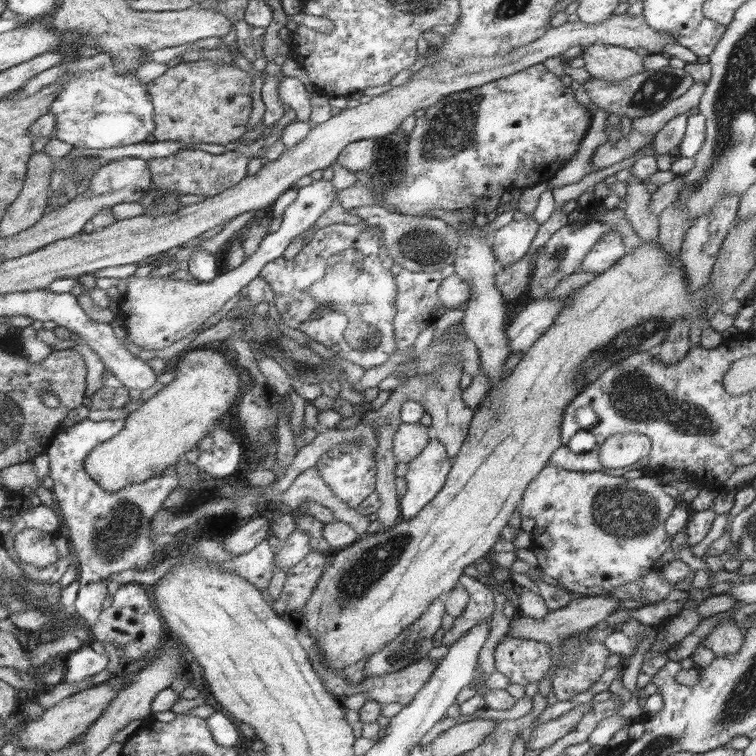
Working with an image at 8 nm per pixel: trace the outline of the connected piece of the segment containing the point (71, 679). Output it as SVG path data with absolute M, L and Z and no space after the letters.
M83 645L79 650L64 657L63 661L62 681L66 684L76 684L105 670L109 659L99 656L91 646Z

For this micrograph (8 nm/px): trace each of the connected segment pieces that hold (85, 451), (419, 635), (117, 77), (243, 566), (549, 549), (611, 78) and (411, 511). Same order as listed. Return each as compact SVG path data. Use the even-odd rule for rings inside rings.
M85 419L82 425L72 425L62 428L56 434L55 440L48 447L47 455L50 457L48 476L53 480L51 491L55 497L58 514L60 516L63 533L68 537L72 558L78 563L79 591L75 600L75 614L81 620L81 624L92 629L99 620L103 612L101 603L107 594L108 578L112 574L120 574L126 570L134 568L150 568L148 564L154 564L156 554L160 552L160 546L152 541L152 518L154 514L162 508L164 500L168 498L170 492L178 486L176 469L169 466L165 472L155 476L142 484L132 484L118 493L108 493L98 482L92 480L90 474L86 471L86 458L92 449L96 449L99 444L114 438L124 426L125 420L102 420L99 422Z
M443 598L434 600L428 607L428 610L426 610L418 620L415 620L410 626L404 628L404 631L402 631L394 641L388 643L388 645L374 653L374 655L369 656L368 662L364 664L363 670L366 675L363 680L406 668L406 666L418 662L421 658L428 657L432 648L437 645L433 637L436 632L440 630L441 618L444 616L444 613L446 613L442 601Z
M111 64L95 72L70 74L62 81L49 113L56 115L55 138L76 149L122 148L150 142L155 130L154 105L148 95L148 84L140 83L136 72L120 75Z
M267 541L256 546L250 553L236 556L232 560L223 561L220 564L214 564L220 570L234 572L248 580L252 586L261 591L268 589L268 585L274 575L272 572L272 558L274 549L269 546Z
M552 464L543 469L527 486L518 512L536 523L531 532L533 549L542 573L558 581L559 587L575 596L604 596L632 582L642 581L652 572L654 562L670 550L666 523L676 510L676 500L664 492L664 486L646 473L626 479L622 474L568 471Z
M589 45L580 56L590 77L610 84L622 83L644 72L644 56L634 50L611 45Z
M432 435L423 452L409 463L405 474L408 490L399 504L402 519L416 518L439 495L451 472L451 460L444 443Z

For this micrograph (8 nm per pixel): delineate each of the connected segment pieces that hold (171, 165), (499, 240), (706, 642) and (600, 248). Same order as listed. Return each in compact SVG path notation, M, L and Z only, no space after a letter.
M182 150L167 158L148 160L151 179L162 190L176 191L178 194L193 194L211 197L239 184L246 178L248 157L244 150L226 151L224 154L209 154L202 150Z
M530 214L524 221L508 223L494 231L490 242L499 268L515 264L533 252L532 242L538 227L538 222Z
M722 619L719 626L713 628L705 639L702 639L702 647L710 649L715 657L724 657L738 653L744 646L746 636L740 631L738 621L734 619Z
M607 232L582 261L581 270L596 274L605 273L628 252L621 234Z

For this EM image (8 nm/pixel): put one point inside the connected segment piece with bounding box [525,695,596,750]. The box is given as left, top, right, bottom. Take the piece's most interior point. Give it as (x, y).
(544, 735)

